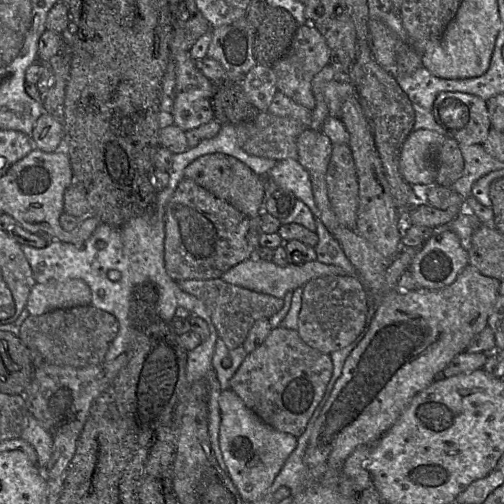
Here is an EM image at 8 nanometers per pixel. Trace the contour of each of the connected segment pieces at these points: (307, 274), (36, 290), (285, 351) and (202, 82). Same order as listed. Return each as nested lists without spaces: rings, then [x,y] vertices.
[[[249,258],[229,269],[220,278],[227,283],[242,288],[283,298],[288,291],[294,291],[298,287],[304,286],[310,280],[326,275],[346,276],[348,274],[339,266],[325,264],[317,260],[302,265],[287,264],[286,266],[278,266],[272,261],[267,262],[256,258]]]
[[[81,279],[50,280],[35,283],[29,293],[26,306],[33,316],[55,309],[90,305],[91,292]]]
[[[278,327],[272,329],[258,348],[246,355],[230,380],[229,389],[234,391],[264,423],[298,438],[321,401],[332,372],[333,362],[329,354],[308,346],[297,330]]]
[[[189,55],[176,61],[176,89],[171,114],[174,125],[185,132],[214,119],[211,107],[211,81]]]

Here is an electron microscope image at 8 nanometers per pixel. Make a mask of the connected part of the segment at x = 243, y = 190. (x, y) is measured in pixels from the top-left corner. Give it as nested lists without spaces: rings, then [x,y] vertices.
[[[224,153],[205,154],[186,166],[184,177],[225,200],[249,218],[258,216],[264,197],[263,177],[235,157]]]

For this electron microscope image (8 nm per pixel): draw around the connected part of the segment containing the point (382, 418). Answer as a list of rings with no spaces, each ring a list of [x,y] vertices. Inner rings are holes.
[[[305,128],[297,138],[298,161],[310,176],[320,218],[355,267],[357,276],[368,290],[368,296],[375,299],[376,309],[368,332],[347,357],[342,374],[315,422],[304,453],[303,460],[308,468],[329,466],[342,469],[343,463],[358,447],[367,443],[377,443],[400,418],[414,396],[429,387],[435,381],[435,376],[442,372],[455,356],[466,351],[471,340],[488,326],[488,318],[496,303],[501,281],[481,274],[468,264],[454,282],[444,288],[417,288],[408,292],[394,289],[385,294],[385,272],[389,261],[356,229],[342,225],[331,207],[326,172],[332,149],[333,143],[321,129]]]

